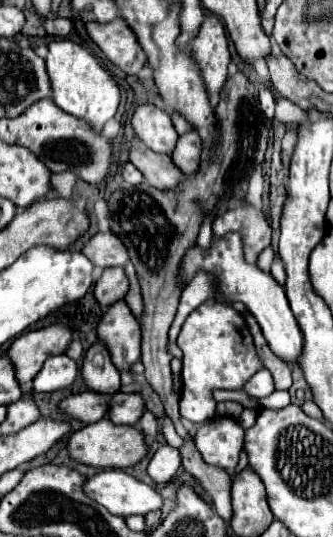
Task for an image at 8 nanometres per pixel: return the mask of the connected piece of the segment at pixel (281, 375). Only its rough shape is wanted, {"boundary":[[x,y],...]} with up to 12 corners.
{"boundary":[[253,315],[247,325],[275,389],[291,387],[291,367],[269,349]]}

